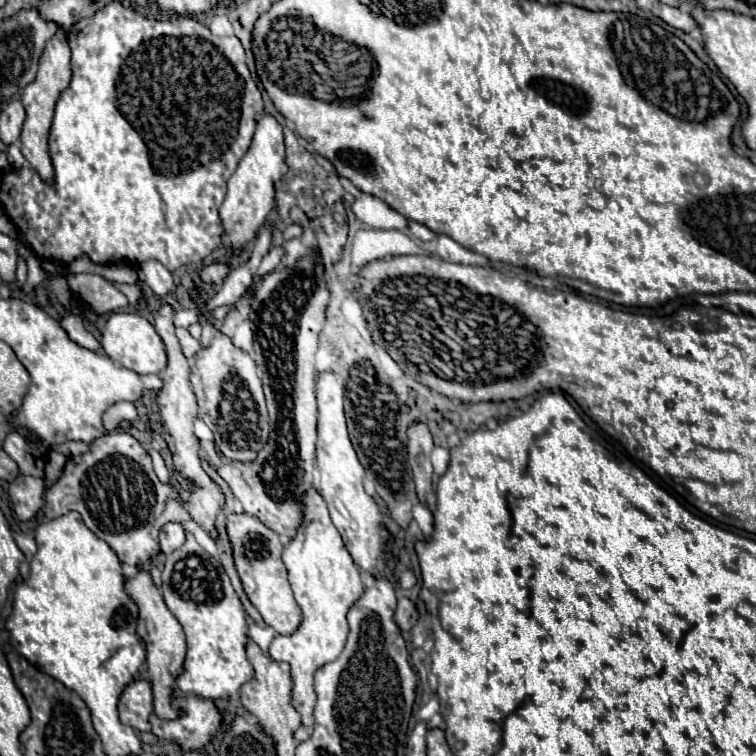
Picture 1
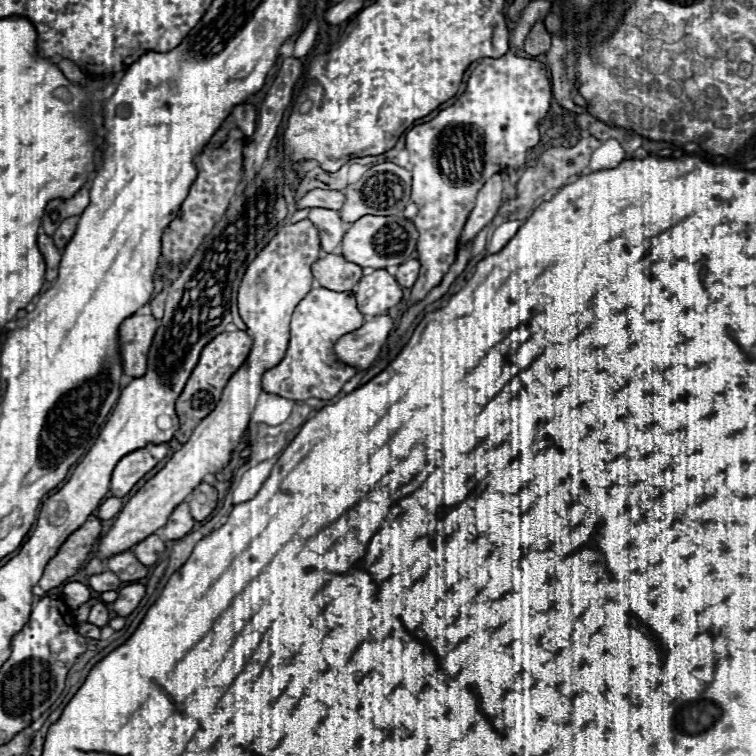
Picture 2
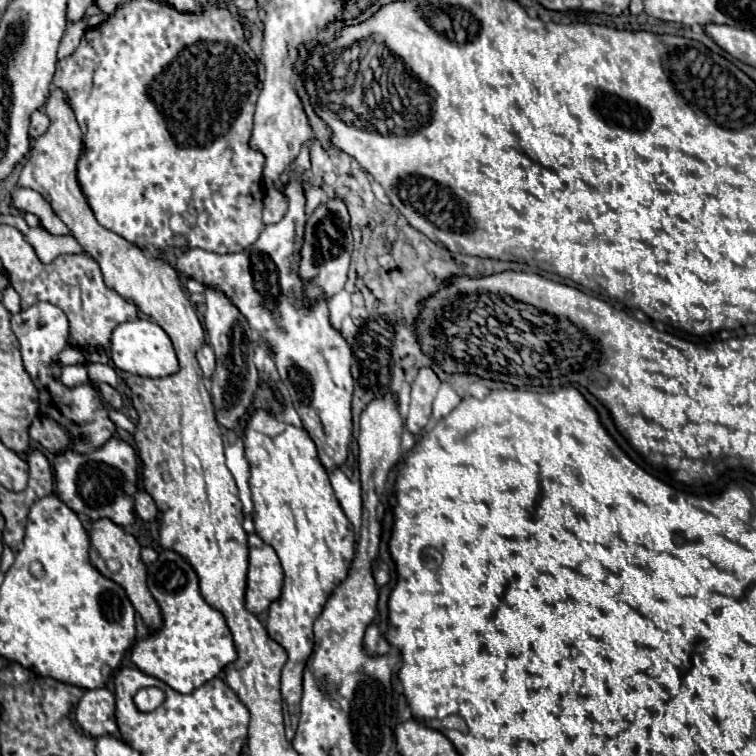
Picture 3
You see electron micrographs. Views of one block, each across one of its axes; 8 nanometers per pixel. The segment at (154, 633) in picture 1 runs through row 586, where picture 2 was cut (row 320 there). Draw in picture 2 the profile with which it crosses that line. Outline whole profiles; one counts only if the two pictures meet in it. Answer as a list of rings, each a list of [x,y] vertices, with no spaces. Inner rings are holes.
[[[132,314],[120,326],[120,350],[124,360],[124,374],[132,378],[140,378],[146,372],[148,350],[154,340],[154,332],[158,328],[158,320],[148,314]]]

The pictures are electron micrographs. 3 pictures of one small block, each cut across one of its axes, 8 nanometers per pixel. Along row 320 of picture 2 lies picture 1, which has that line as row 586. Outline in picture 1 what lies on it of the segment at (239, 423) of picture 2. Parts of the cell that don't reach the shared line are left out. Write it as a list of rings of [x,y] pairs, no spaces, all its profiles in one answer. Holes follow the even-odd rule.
[[[230,514],[226,528],[234,550],[234,562],[250,602],[258,608],[264,622],[278,634],[292,634],[300,626],[300,608],[292,596],[288,572],[284,572],[284,564],[280,560],[282,542],[278,534],[250,514]]]

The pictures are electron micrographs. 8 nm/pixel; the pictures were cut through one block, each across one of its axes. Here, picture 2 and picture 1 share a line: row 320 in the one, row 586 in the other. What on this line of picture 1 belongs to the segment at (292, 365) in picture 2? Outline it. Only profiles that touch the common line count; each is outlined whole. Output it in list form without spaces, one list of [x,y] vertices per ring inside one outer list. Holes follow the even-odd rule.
[[[308,488],[302,498],[302,524],[296,530],[296,536],[290,540],[290,552],[286,552],[286,546],[282,550],[282,562],[288,570],[294,598],[302,610],[302,622],[294,634],[276,636],[268,650],[270,658],[284,660],[292,668],[292,706],[302,716],[302,726],[294,732],[298,742],[308,740],[312,734],[312,712],[316,704],[312,676],[320,664],[336,660],[336,656],[340,656],[344,650],[344,640],[348,636],[348,608],[360,598],[360,592],[364,592],[358,568],[346,550],[340,532],[328,516],[326,502],[314,488]]]

